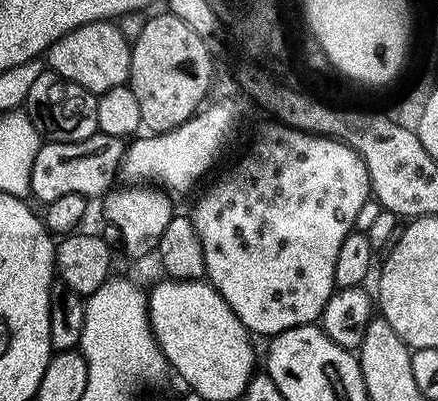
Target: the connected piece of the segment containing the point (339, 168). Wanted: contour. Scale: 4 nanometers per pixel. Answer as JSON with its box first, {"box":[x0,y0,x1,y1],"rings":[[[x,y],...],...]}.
{"box":[190,122,372,338],"rings":[[[271,122],[264,124],[256,132],[248,153],[225,174],[221,180],[216,180],[200,196],[200,201],[190,209],[190,215],[194,224],[194,230],[202,242],[202,254],[204,255],[204,271],[207,283],[219,292],[225,302],[234,310],[234,314],[243,322],[249,333],[256,332],[263,338],[277,336],[291,328],[297,328],[303,324],[319,321],[324,313],[326,302],[336,288],[336,263],[338,262],[338,250],[342,250],[342,242],[357,227],[356,219],[364,208],[364,203],[370,200],[372,183],[368,177],[366,162],[349,144],[342,140],[331,140],[328,136],[315,136],[309,132],[299,132],[286,124]]]}

